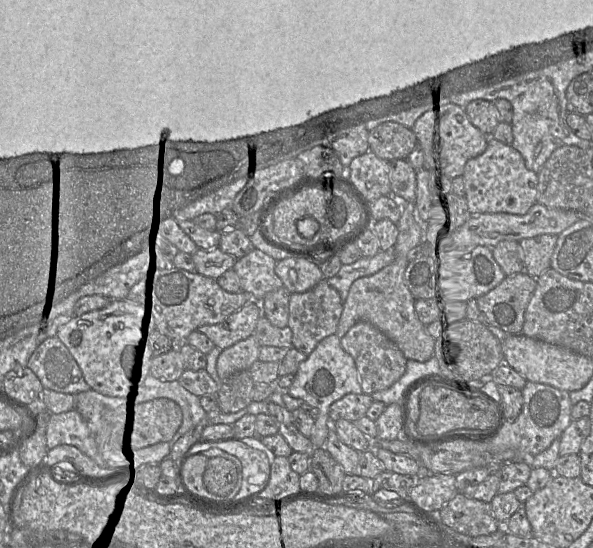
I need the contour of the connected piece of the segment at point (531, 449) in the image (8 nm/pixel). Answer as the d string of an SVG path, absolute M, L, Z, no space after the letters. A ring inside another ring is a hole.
M528 381L522 389L523 406L515 420L505 420L495 437L487 441L453 440L432 446L420 446L418 450L418 463L423 471L429 473L448 473L456 475L460 472L475 468L487 468L492 472L509 462L525 461L531 459L550 447L552 442L559 438L562 432L572 421L572 402L569 392L554 388L550 385Z

